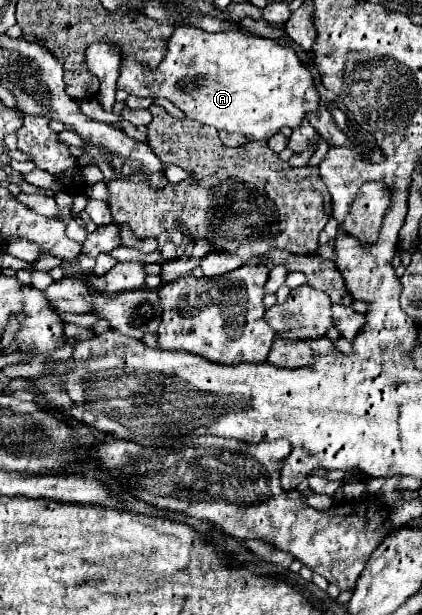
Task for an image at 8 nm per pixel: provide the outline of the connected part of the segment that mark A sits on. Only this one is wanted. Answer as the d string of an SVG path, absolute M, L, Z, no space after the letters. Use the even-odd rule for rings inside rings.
M192 25L174 29L168 41L168 51L156 69L140 67L136 61L122 61L118 89L136 97L164 97L184 111L188 119L216 127L218 131L242 133L250 141L268 141L280 133L282 127L298 129L308 115L320 115L320 95L312 73L302 65L294 51L280 47L274 39L264 39L252 33L206 33Z

